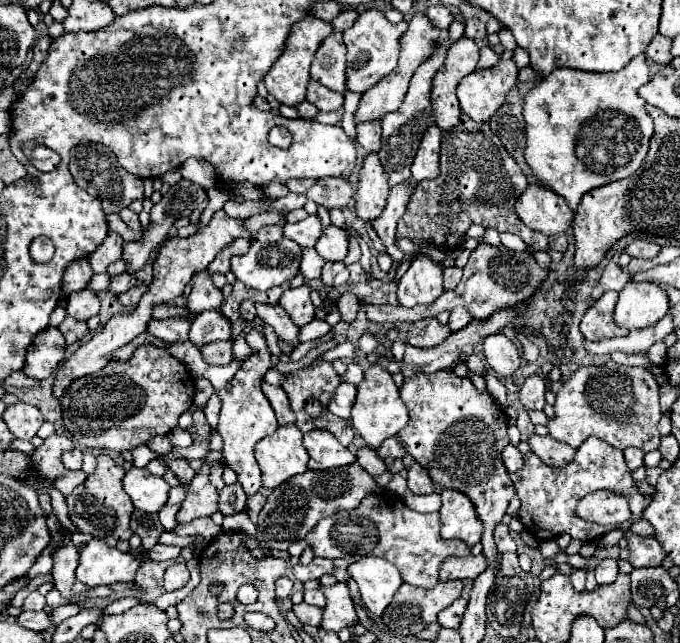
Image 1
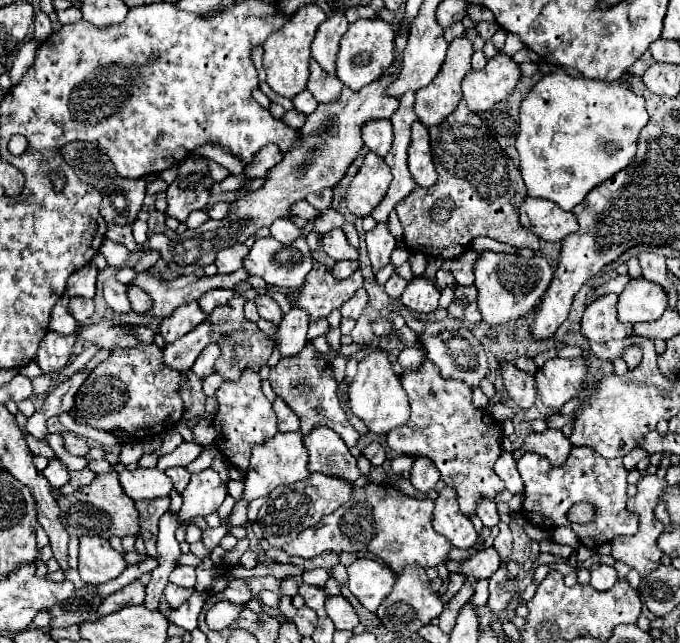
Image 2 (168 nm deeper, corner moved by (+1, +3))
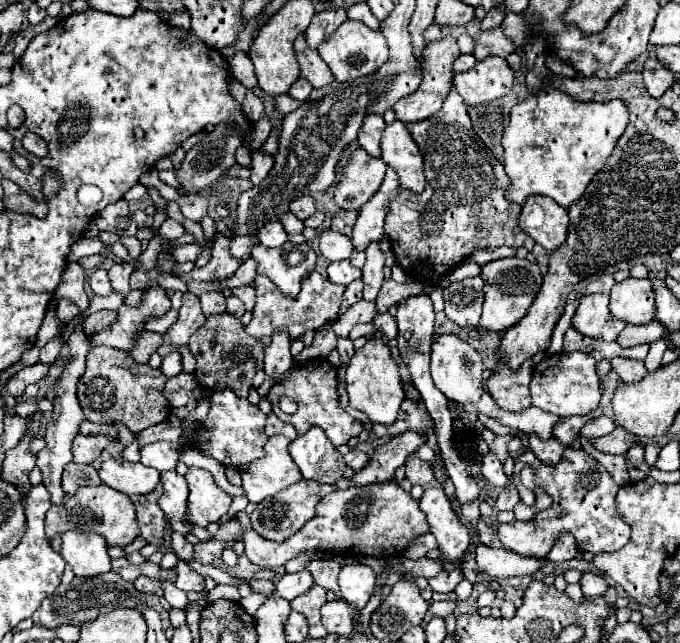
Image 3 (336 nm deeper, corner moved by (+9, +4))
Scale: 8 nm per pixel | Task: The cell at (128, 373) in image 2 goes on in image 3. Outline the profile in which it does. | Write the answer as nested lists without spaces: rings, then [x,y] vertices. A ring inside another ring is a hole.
[[[91,347],[87,353],[87,369],[77,385],[77,399],[83,417],[91,423],[123,423],[131,433],[139,433],[169,417],[169,403],[163,397],[167,377],[149,365],[139,365],[129,353],[109,347]]]

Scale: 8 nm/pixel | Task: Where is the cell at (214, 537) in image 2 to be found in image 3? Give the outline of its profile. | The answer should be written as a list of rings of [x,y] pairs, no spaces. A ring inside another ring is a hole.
[[[273,435],[265,443],[265,457],[245,465],[245,471],[239,469],[243,489],[251,503],[259,503],[303,479],[287,447],[289,439],[285,435]]]

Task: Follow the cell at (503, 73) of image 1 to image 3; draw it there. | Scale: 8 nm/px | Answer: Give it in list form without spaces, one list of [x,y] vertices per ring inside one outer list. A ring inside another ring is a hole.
[[[501,57],[477,61],[471,71],[455,73],[453,85],[467,105],[489,103],[511,91],[513,71]]]

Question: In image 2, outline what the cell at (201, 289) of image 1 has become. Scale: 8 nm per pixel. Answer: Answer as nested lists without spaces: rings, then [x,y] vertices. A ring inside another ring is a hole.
[[[211,290],[209,294],[203,294],[199,298],[199,306],[201,306],[201,310],[205,310],[205,314],[209,314],[213,308],[227,304],[233,296],[235,294],[231,290]]]

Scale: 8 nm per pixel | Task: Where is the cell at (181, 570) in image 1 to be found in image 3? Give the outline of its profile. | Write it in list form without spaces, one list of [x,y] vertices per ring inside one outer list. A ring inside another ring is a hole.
[[[179,561],[173,569],[177,569],[177,581],[173,581],[175,587],[183,591],[197,591],[197,593],[203,591],[203,577],[195,573],[187,563]]]

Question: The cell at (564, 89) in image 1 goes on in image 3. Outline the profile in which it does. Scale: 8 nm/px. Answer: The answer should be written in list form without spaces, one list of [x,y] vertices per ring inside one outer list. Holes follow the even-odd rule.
[[[545,85],[541,93],[529,95],[521,103],[511,109],[509,127],[503,133],[503,149],[505,149],[505,173],[511,179],[511,189],[505,193],[509,201],[523,205],[529,195],[547,195],[555,199],[561,207],[569,207],[575,203],[591,183],[593,175],[603,169],[607,159],[611,157],[617,139],[623,135],[629,125],[629,109],[625,109],[625,101],[615,99],[607,103],[597,101],[573,101],[567,93],[559,93],[553,85]]]

